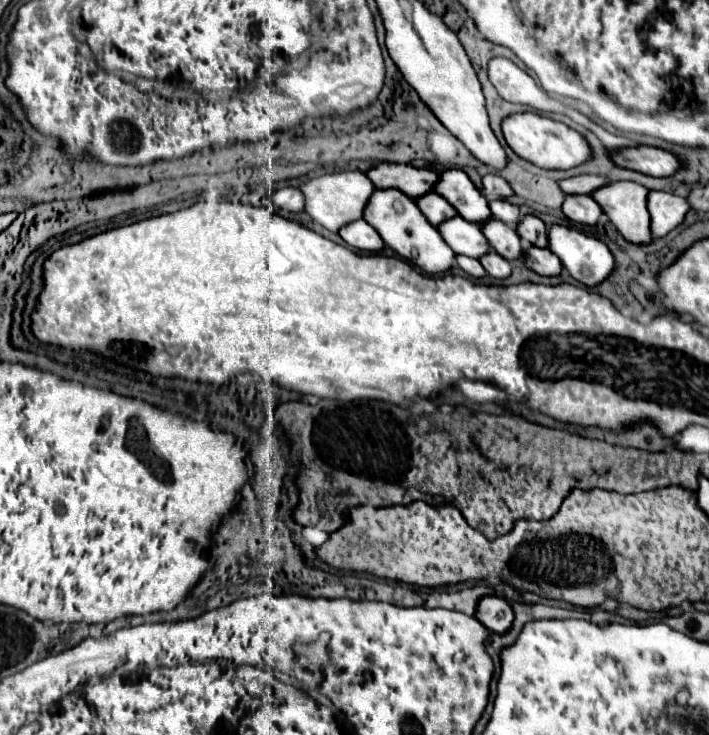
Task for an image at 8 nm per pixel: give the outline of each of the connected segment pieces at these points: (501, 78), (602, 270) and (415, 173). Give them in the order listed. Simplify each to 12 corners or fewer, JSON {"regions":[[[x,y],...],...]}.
{"regions":[[[508,58],[490,60],[490,82],[508,102],[570,116],[608,148],[638,146],[550,98]],[[560,224],[548,228],[548,250],[584,286],[614,268],[602,240]],[[382,162],[366,172],[376,188],[410,198],[432,190],[438,174]]]}

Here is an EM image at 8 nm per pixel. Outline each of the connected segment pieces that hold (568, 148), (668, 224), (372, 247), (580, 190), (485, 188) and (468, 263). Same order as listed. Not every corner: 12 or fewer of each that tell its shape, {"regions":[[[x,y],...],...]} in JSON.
{"regions":[[[504,118],[508,146],[540,168],[574,168],[590,154],[562,122]],[[648,192],[654,238],[674,230],[690,204],[670,192]],[[364,220],[340,228],[344,242],[358,250],[378,252],[384,242]],[[580,174],[558,180],[564,194],[592,194],[608,180],[602,176]],[[498,174],[482,178],[482,194],[508,198],[510,184]],[[456,256],[466,274],[482,278],[486,274],[476,258]]]}

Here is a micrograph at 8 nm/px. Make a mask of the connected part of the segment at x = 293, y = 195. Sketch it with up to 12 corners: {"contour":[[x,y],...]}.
{"contour":[[282,188],[272,194],[276,208],[302,212],[298,188]]}

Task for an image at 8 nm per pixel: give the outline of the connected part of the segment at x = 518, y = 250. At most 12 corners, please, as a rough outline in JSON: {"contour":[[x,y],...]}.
{"contour":[[500,220],[482,222],[486,240],[506,260],[522,256],[514,228]]}

